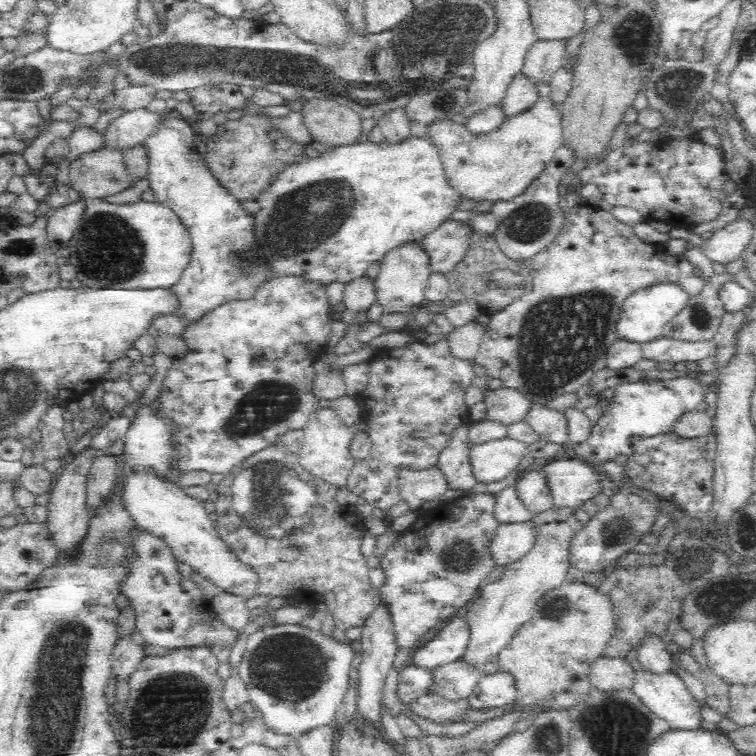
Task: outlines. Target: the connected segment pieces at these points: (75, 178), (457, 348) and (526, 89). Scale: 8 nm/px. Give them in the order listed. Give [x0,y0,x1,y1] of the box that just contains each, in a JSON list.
[[68,150,132,201],[447,321,484,360],[500,75,540,120]]

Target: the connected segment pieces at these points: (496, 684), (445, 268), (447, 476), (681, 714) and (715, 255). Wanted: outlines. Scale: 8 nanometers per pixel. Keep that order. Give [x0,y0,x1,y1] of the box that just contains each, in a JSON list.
[[470,671,516,710],[418,220,472,277],[435,422,476,492],[631,668,704,730],[698,219,751,265]]

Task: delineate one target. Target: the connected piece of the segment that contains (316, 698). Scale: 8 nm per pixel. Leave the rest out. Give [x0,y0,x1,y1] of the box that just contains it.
[237,624,357,742]

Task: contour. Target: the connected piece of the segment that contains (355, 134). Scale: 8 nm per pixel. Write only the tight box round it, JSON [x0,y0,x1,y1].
[304,99,367,147]

